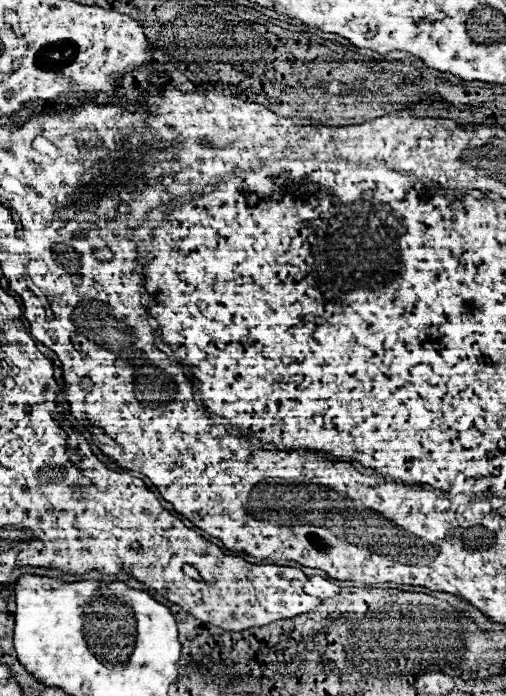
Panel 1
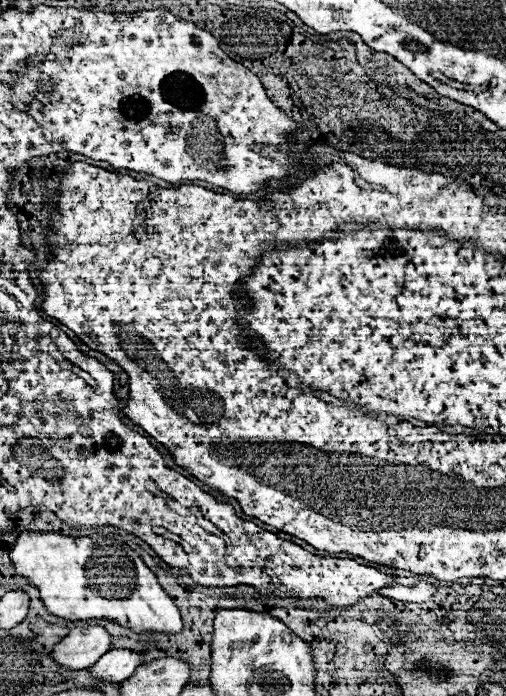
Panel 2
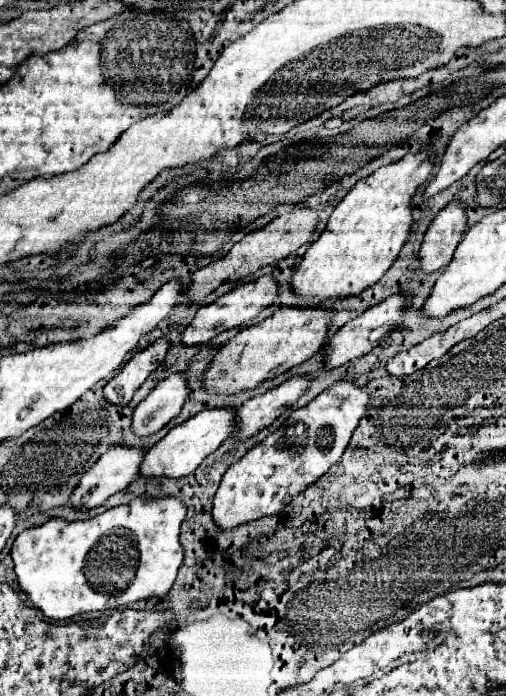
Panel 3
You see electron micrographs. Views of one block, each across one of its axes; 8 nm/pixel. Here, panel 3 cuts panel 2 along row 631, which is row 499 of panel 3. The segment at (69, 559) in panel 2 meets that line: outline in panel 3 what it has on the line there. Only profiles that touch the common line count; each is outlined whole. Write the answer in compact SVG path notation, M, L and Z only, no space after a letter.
M162 496L158 500L134 498L130 504L108 508L106 512L88 520L68 522L64 518L50 518L40 526L20 532L12 544L12 560L18 584L30 596L34 606L54 620L64 620L94 610L124 608L136 600L164 596L172 588L178 568L182 566L184 550L178 542L178 534L184 516L186 506L180 498Z

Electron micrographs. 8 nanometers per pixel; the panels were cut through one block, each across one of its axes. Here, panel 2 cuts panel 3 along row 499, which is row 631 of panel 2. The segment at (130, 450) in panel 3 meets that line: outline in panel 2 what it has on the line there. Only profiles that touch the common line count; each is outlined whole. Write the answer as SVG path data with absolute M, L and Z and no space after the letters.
M80 626L54 646L52 658L66 668L90 668L112 648L112 636L104 626Z

